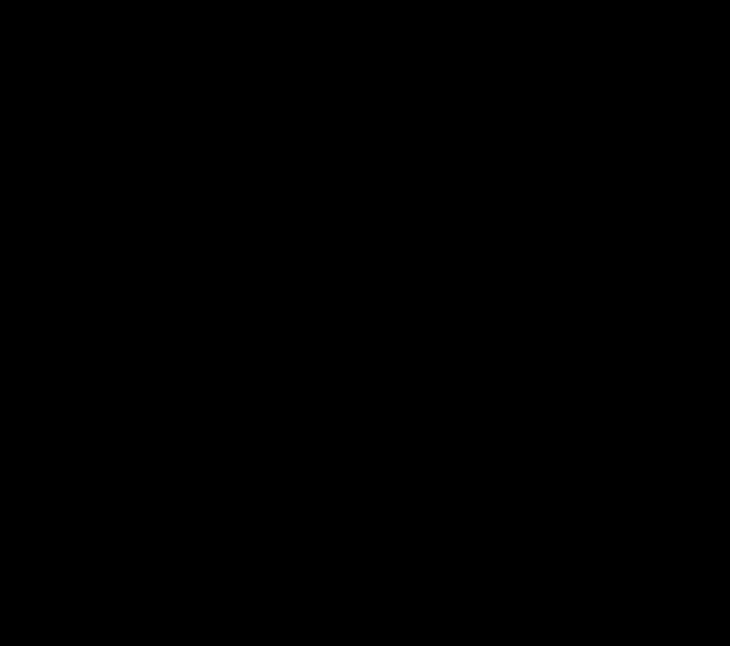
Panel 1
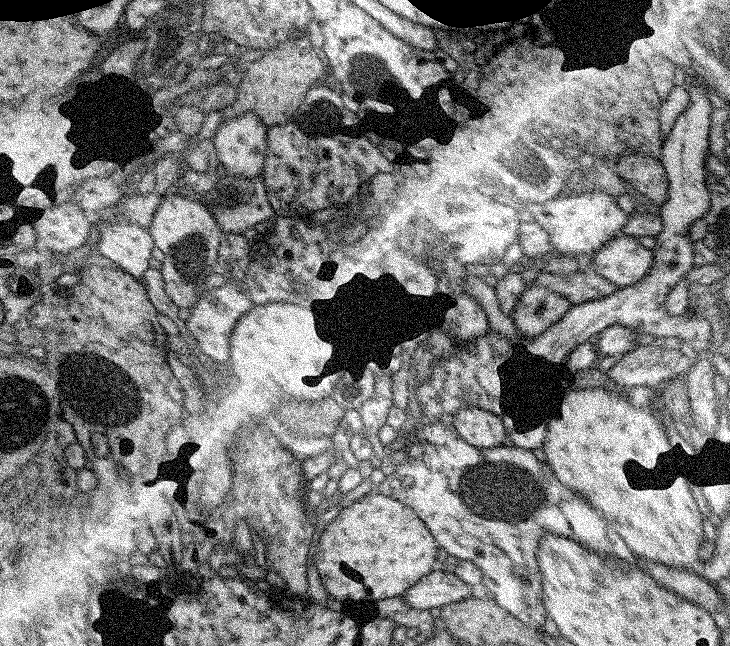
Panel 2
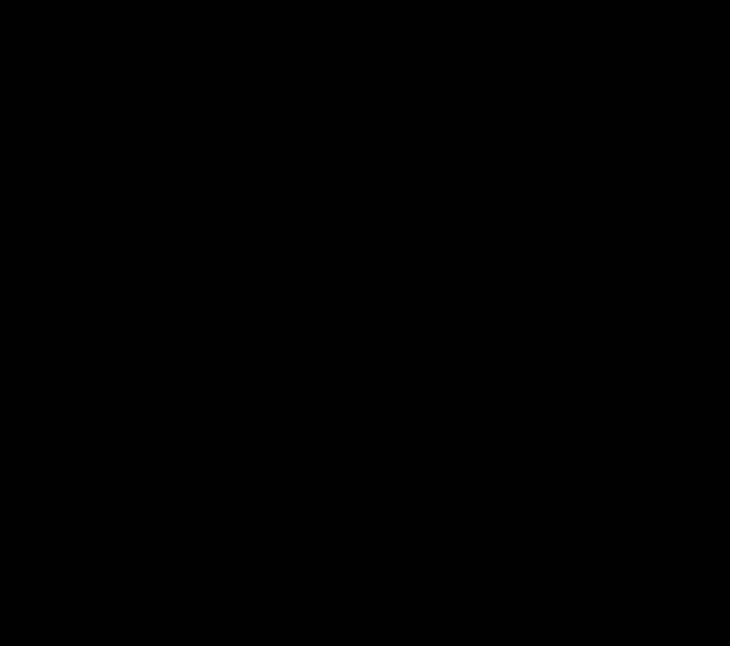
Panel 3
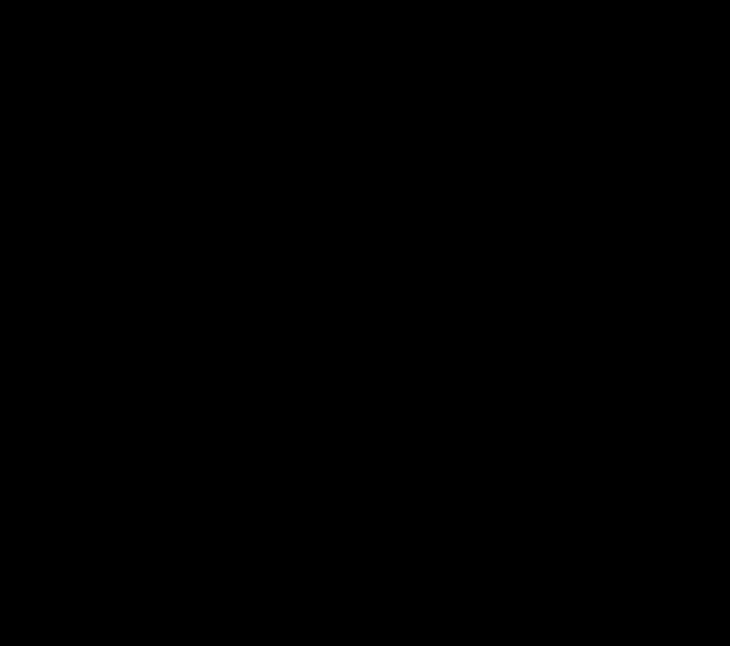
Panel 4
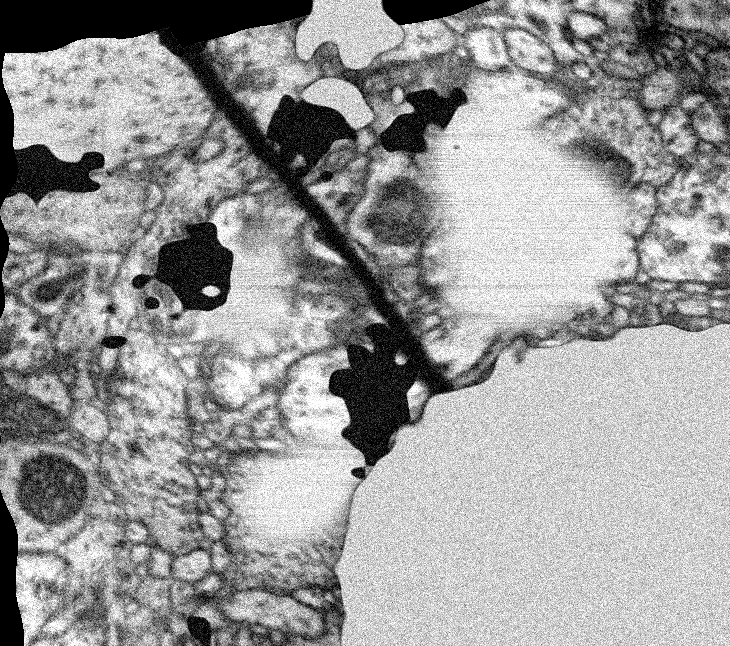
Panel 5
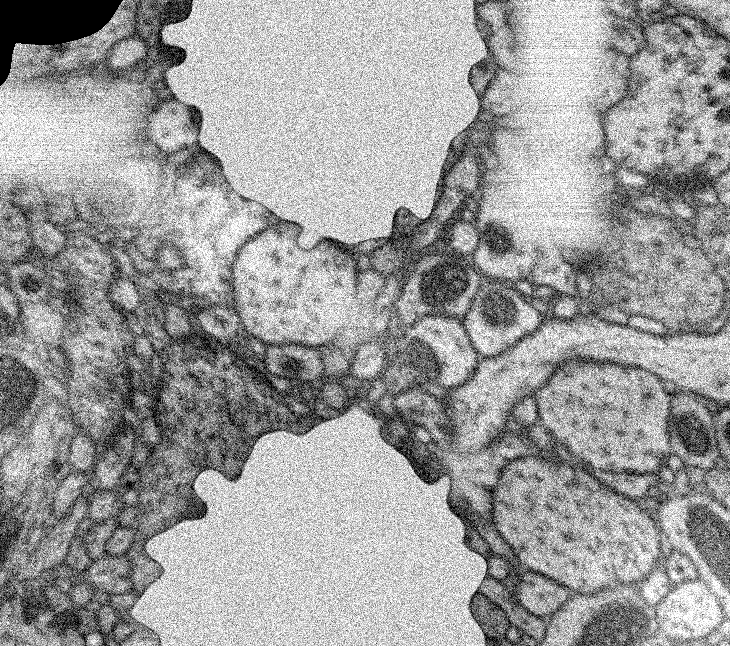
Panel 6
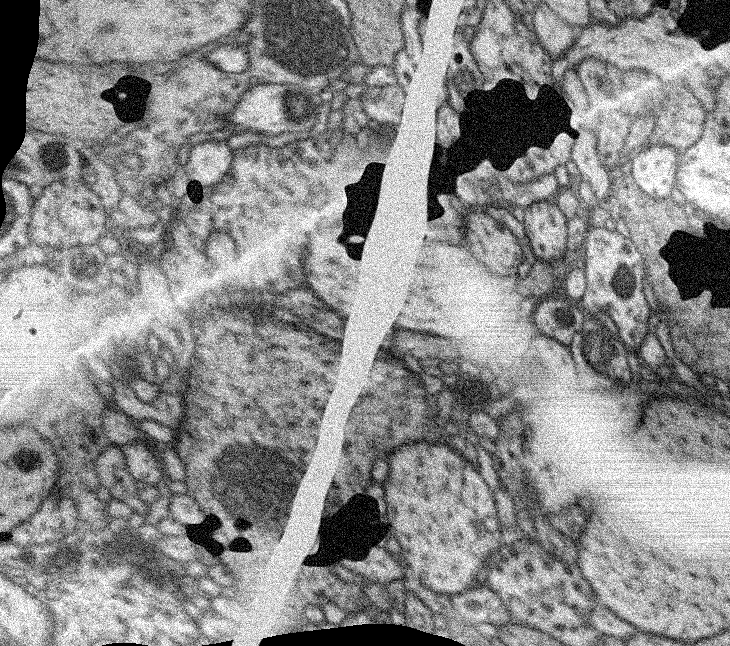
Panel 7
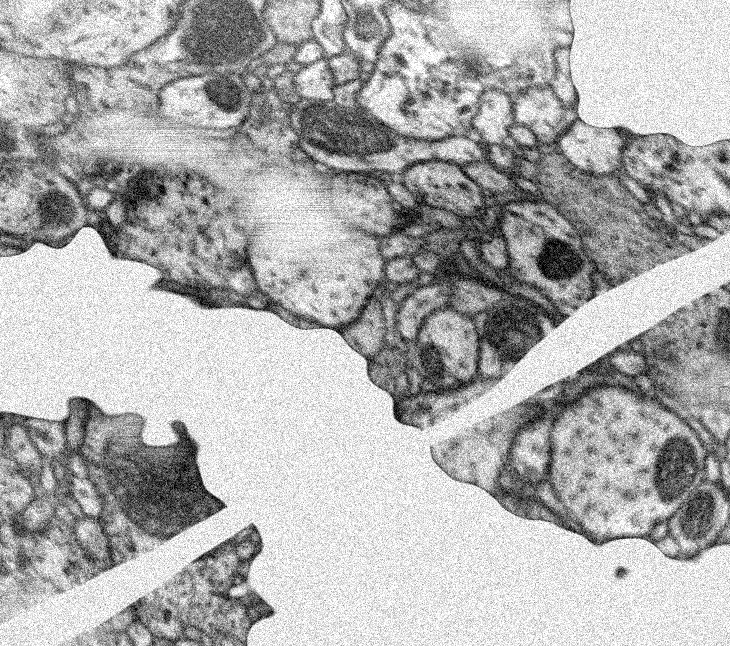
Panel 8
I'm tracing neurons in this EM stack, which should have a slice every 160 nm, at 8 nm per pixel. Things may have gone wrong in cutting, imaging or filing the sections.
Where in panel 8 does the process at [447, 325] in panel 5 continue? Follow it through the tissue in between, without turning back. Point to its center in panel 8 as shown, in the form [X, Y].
[439, 183]

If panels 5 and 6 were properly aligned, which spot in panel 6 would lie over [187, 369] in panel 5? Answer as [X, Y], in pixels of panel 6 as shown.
[129, 254]

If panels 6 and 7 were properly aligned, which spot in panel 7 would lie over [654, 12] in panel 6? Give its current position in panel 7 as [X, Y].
[725, 78]

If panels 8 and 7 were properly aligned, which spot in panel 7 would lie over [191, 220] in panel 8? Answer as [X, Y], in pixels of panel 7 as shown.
[233, 231]

